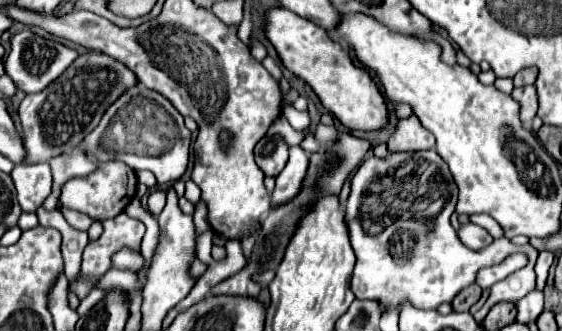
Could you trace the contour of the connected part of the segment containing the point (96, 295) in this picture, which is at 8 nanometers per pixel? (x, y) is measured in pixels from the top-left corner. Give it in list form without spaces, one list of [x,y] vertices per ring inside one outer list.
[[[91,290],[91,292],[81,300],[77,312],[79,312],[79,314],[85,314],[89,308],[93,308],[93,306],[103,298],[103,292],[105,292],[105,290]]]

